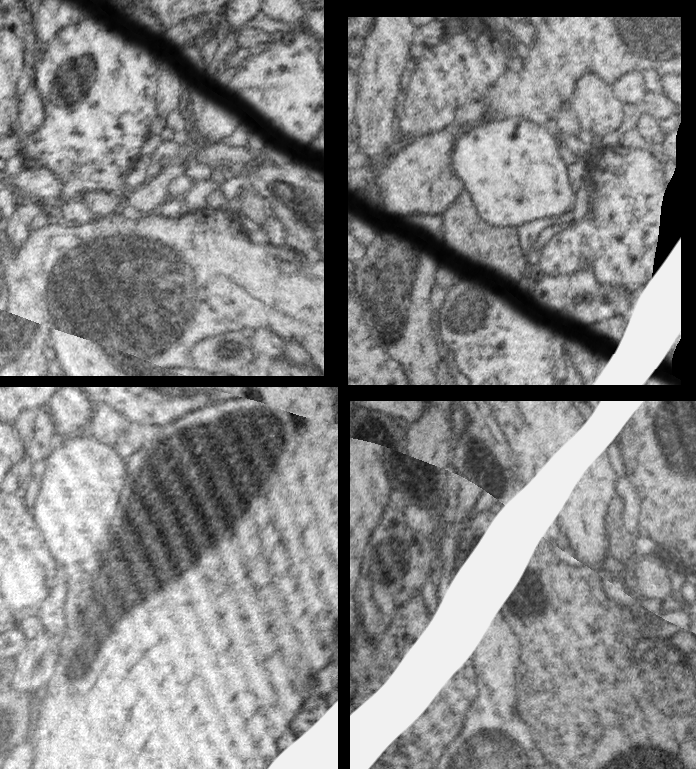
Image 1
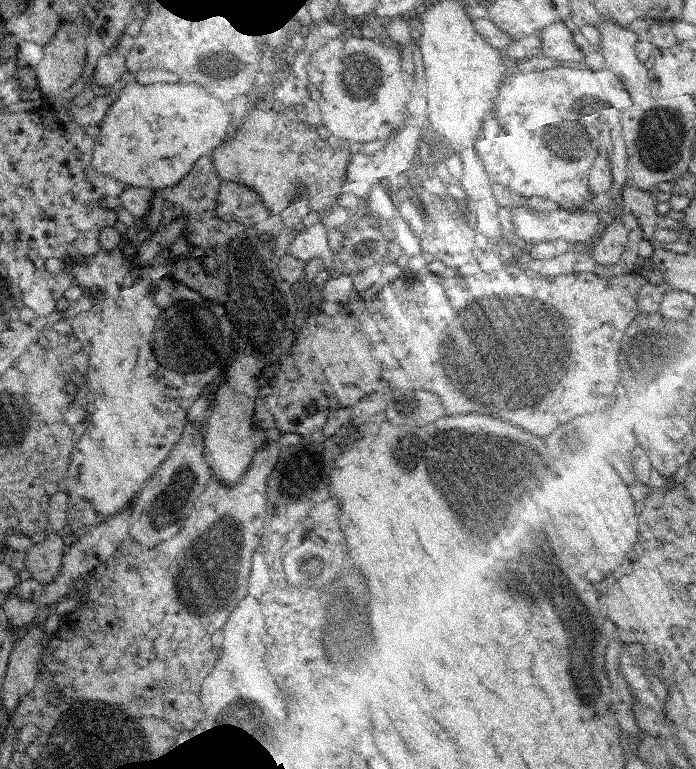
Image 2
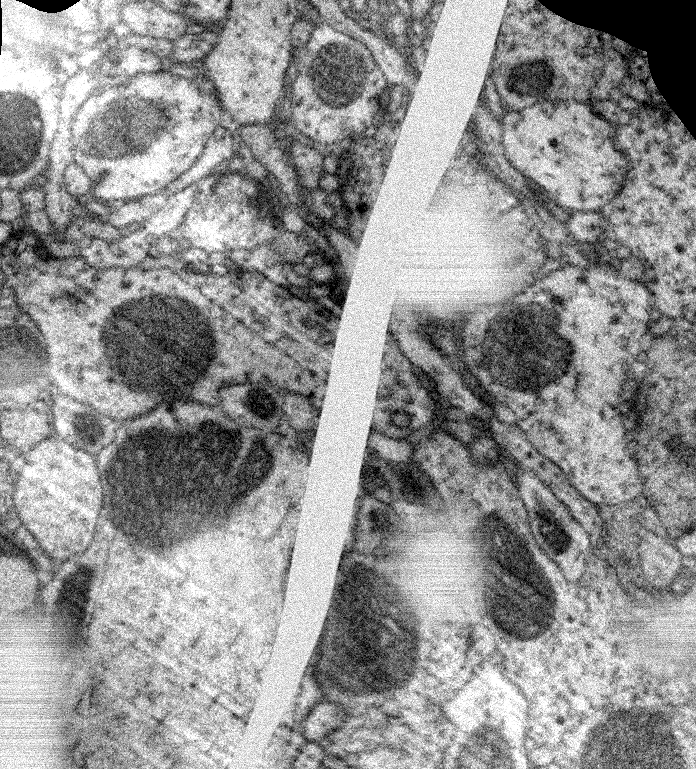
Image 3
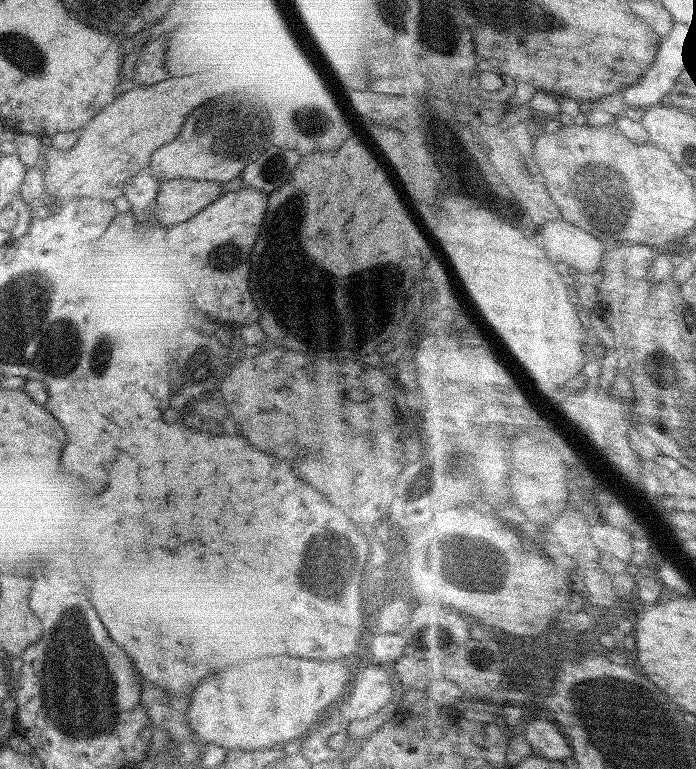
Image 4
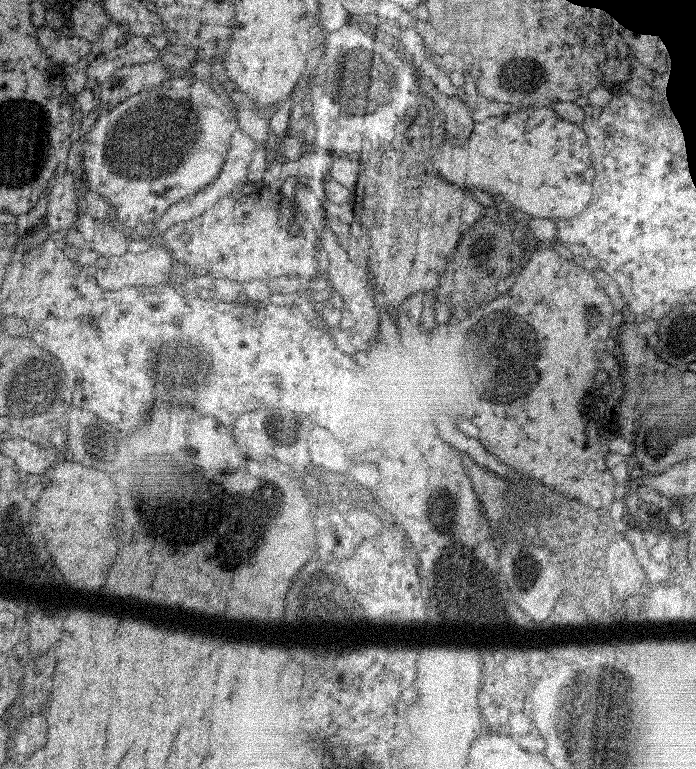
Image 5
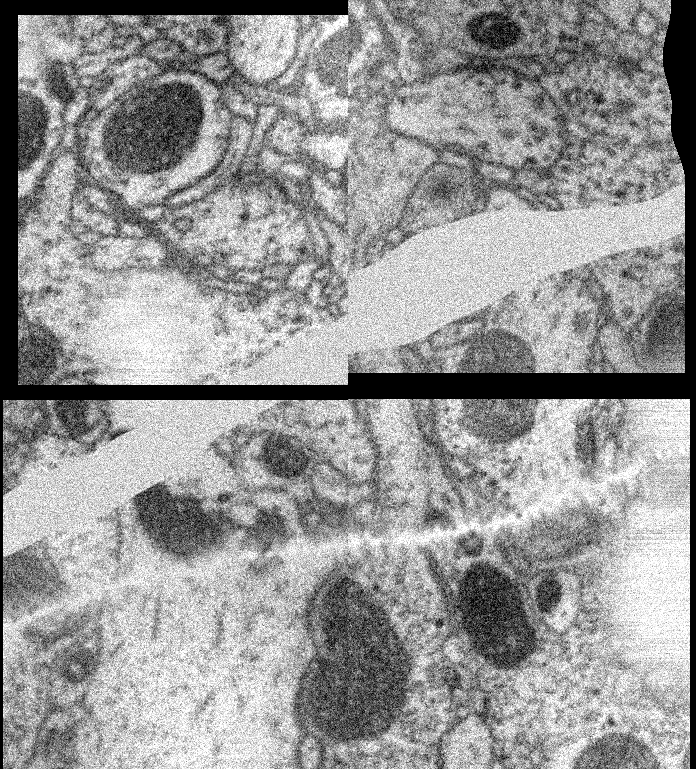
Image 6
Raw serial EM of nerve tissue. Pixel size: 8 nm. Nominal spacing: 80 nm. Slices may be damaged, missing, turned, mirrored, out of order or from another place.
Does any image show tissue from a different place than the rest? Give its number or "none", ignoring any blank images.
4

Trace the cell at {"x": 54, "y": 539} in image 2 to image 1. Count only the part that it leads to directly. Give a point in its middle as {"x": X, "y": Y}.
{"x": 652, "y": 575}

